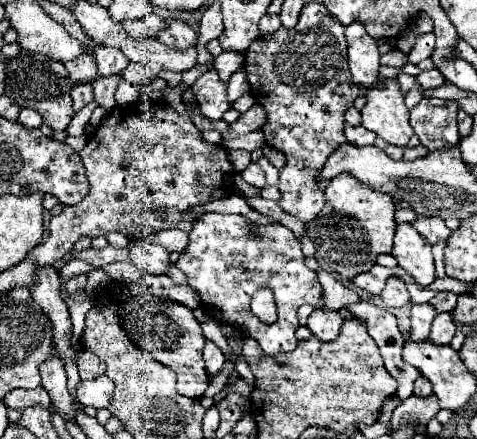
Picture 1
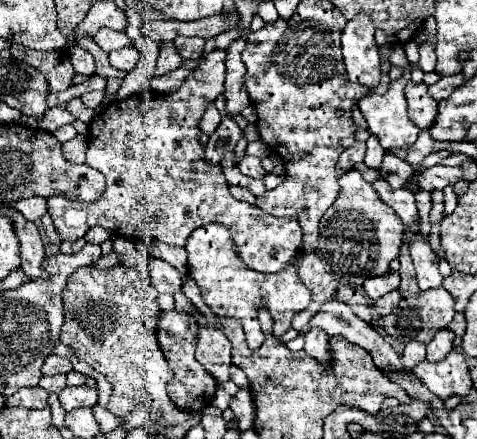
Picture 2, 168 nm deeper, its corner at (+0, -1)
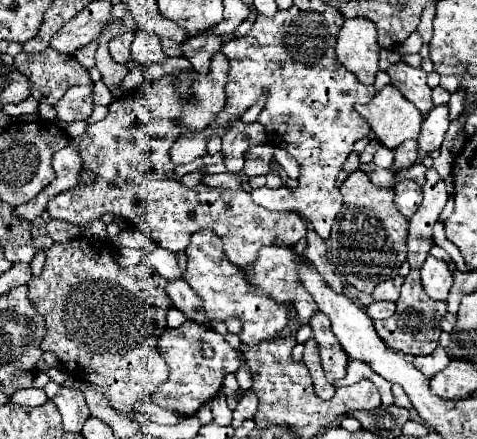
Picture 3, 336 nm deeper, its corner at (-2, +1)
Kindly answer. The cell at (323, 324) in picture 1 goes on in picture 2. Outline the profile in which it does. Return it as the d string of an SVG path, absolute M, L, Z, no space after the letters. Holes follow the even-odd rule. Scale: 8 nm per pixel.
M313 328L307 336L305 336L305 352L317 360L321 366L329 368L331 356L329 356L329 336L325 330L321 328Z

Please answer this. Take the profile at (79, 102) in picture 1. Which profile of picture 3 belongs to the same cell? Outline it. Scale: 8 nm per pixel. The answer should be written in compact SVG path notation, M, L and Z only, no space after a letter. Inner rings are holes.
M101 80L95 82L93 86L95 86L95 88L93 88L93 104L109 106L109 104L113 102L113 96L111 96L111 92L107 90L107 86L105 86Z

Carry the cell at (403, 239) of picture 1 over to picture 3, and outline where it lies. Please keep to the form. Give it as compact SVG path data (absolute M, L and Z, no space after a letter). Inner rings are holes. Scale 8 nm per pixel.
M427 256L427 260L421 266L421 284L423 284L429 298L447 300L449 288L453 284L447 262L437 260L433 256Z

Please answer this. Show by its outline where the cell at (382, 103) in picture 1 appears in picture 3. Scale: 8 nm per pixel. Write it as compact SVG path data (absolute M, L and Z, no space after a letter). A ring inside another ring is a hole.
M385 86L381 92L377 92L373 96L373 100L369 104L357 104L355 110L369 122L369 126L377 134L377 140L389 150L395 150L409 138L419 138L423 116L395 86Z

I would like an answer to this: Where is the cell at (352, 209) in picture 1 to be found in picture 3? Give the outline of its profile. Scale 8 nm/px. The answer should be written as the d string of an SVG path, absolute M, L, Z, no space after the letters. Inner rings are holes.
M361 170L345 178L341 194L343 212L337 216L331 238L327 240L327 260L341 280L345 278L347 284L371 294L379 282L395 278L399 266L407 258L407 218L395 208L393 190L375 188Z

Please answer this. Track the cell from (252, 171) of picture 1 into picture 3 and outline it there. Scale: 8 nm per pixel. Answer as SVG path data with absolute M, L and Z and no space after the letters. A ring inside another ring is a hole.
M268 143L251 147L245 154L243 172L249 177L266 175L274 150L275 146Z

